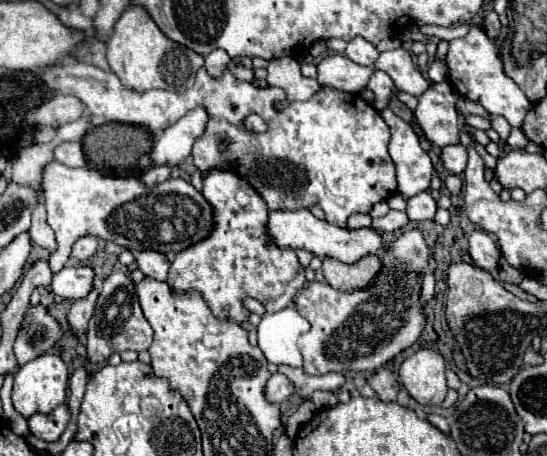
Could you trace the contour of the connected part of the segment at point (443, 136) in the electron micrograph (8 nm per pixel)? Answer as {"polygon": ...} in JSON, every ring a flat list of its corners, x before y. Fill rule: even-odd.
{"polygon":[[450,82,432,84,428,92,424,92,414,110,414,118,418,126,424,130,430,144,448,146,458,144,458,112,456,112,456,90]]}

